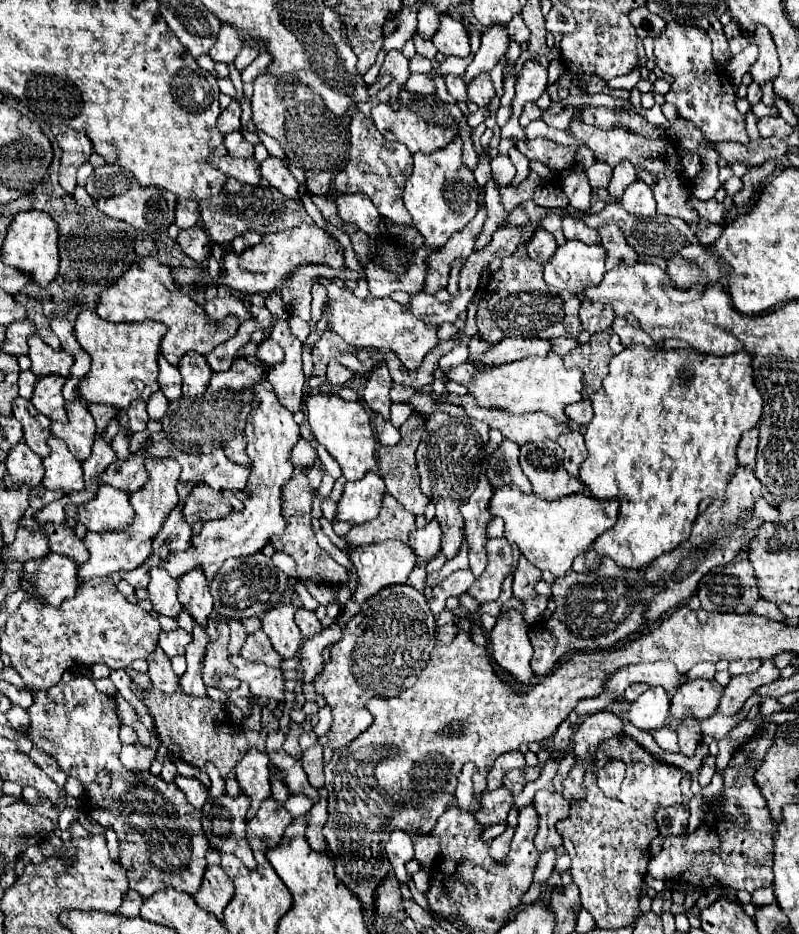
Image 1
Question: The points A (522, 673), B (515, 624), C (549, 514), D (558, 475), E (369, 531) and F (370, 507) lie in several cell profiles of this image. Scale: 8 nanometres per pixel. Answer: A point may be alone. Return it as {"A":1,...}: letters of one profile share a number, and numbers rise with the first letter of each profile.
{"A":1,"B":1,"C":2,"D":3,"E":4,"F":5}

